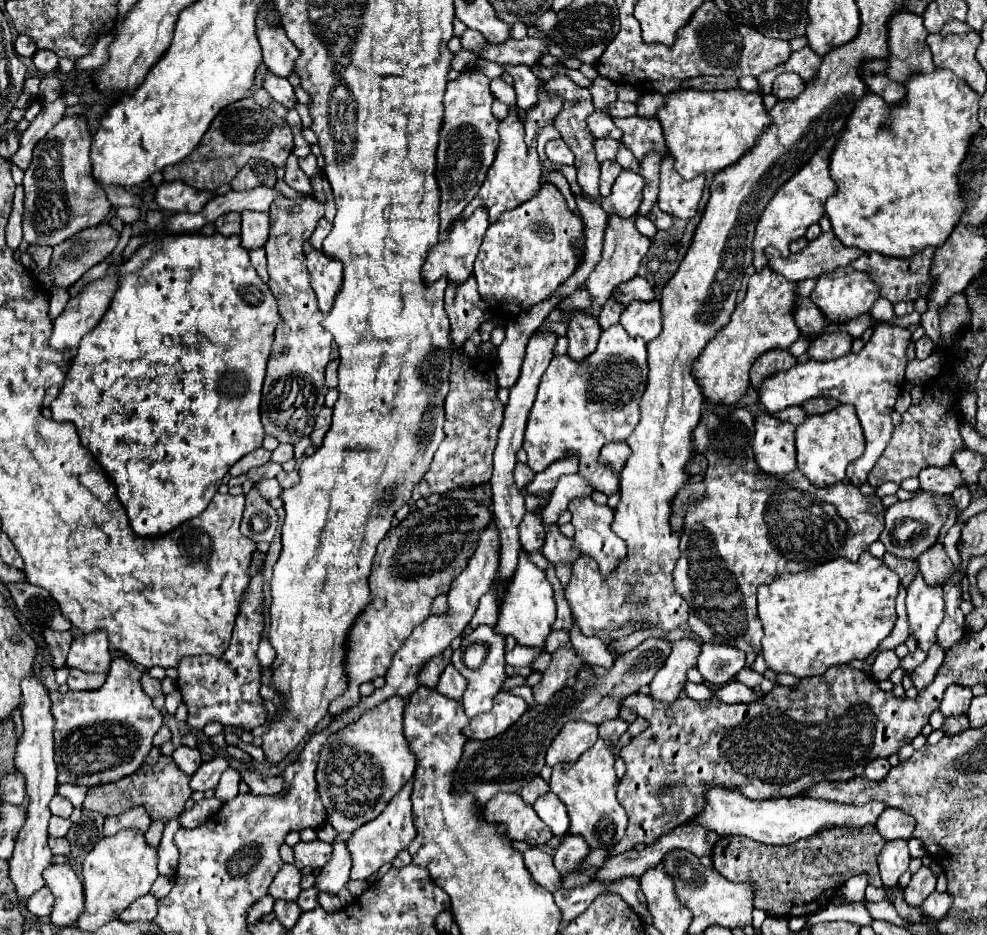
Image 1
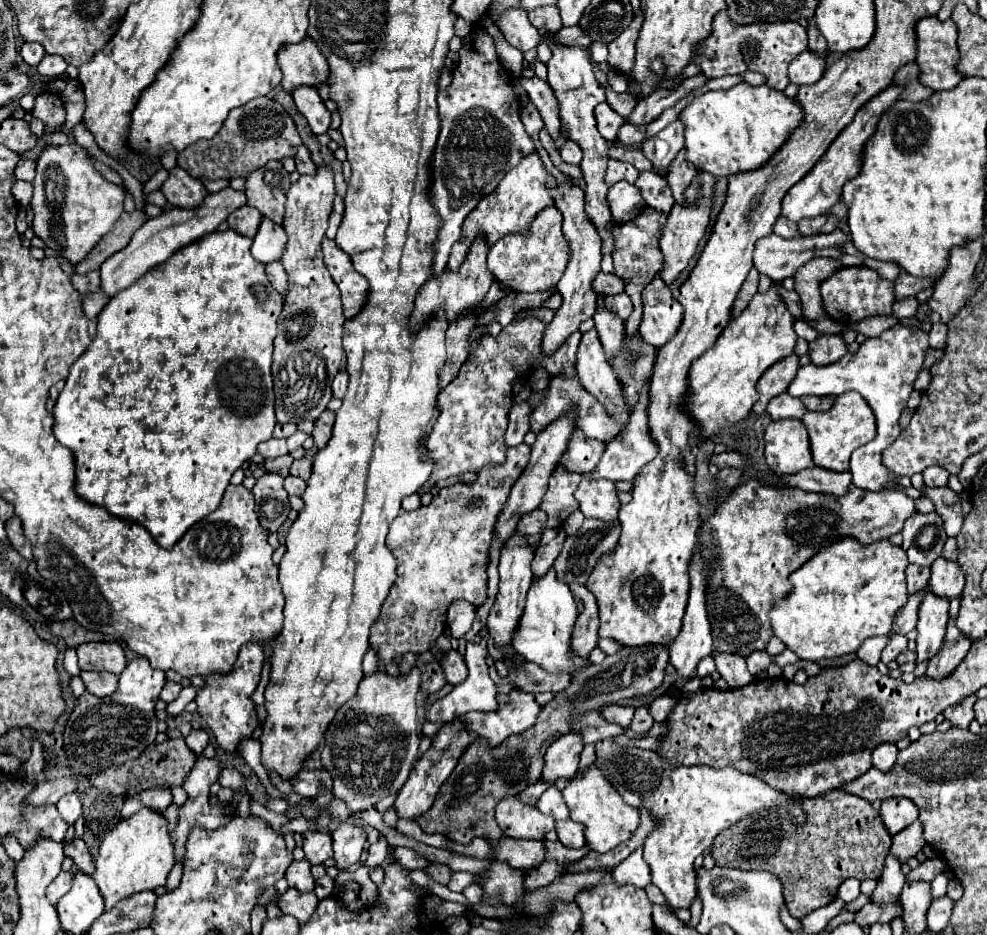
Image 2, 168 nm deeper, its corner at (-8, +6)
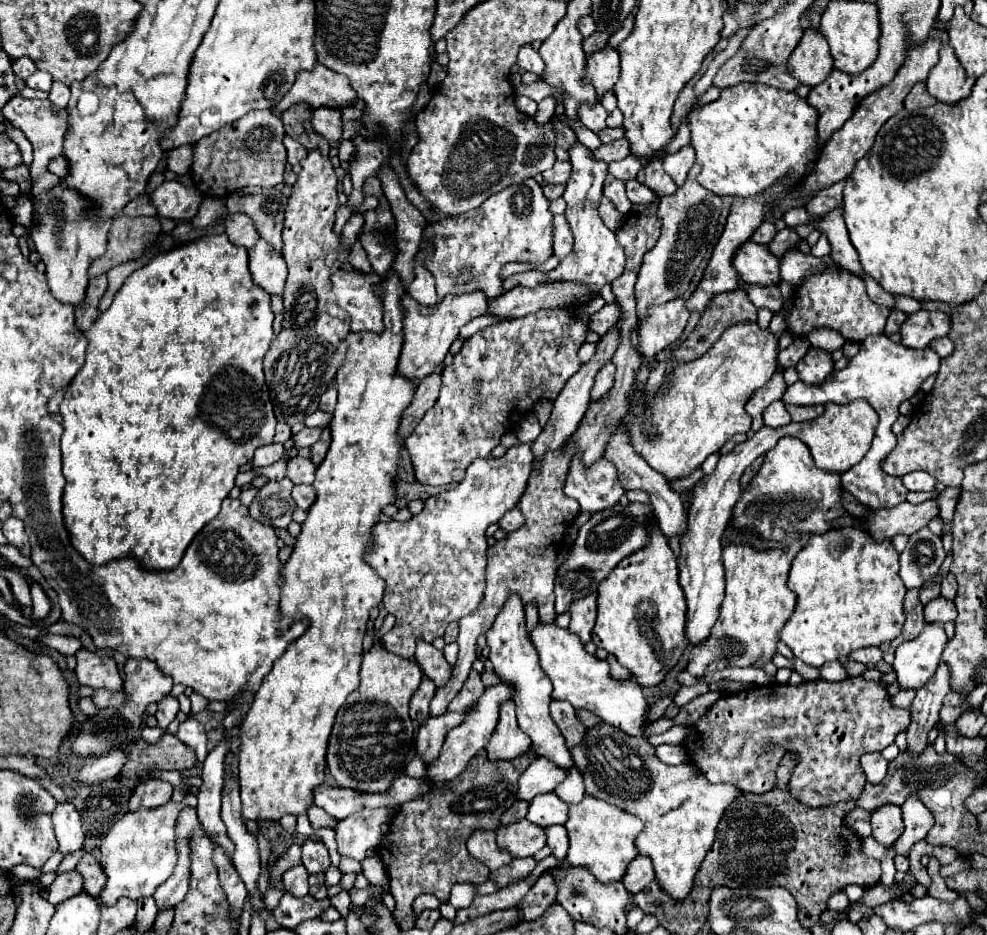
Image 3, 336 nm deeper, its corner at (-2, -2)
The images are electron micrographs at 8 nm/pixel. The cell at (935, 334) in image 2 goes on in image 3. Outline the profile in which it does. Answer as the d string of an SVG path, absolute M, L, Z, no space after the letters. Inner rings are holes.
M949 337L933 339L933 341L929 343L929 347L931 347L939 357L947 357L947 355L951 355L951 353L953 353L953 349L955 349L955 345L953 345L953 341L951 341Z

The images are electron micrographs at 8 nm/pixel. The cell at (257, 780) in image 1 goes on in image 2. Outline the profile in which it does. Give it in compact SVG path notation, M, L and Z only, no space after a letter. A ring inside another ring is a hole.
M301 769L293 779L291 779L291 787L293 793L301 795L301 797L315 797L319 787L327 787L331 789L331 775L327 771L307 771Z

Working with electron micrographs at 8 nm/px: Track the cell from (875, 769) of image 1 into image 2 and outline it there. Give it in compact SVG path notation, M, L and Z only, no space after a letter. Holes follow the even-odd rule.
M883 743L873 751L873 765L879 771L889 771L895 763L895 757L897 757L897 747L891 743Z

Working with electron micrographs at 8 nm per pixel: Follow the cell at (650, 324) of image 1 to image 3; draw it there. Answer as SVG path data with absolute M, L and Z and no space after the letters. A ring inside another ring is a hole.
M673 299L665 305L657 305L649 309L647 319L639 323L639 337L641 349L645 357L655 357L665 347L673 345L681 339L687 321L689 309L685 307L683 299Z

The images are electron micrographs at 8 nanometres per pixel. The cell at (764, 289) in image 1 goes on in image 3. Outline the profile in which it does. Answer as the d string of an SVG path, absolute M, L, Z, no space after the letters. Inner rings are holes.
M739 323L739 325L731 327L731 329L727 329L727 331L721 335L721 339L719 339L705 355L701 355L699 359L687 361L687 363L675 363L673 369L667 371L667 375L665 375L667 385L661 385L659 391L655 393L655 397L649 397L649 399L647 399L647 395L645 395L643 389L631 393L631 397L629 397L629 411L627 411L625 417L623 417L627 435L629 435L629 443L633 445L633 449L637 451L637 455L641 455L641 457L643 457L657 473L661 473L667 481L675 481L675 479L679 479L679 477L683 477L683 475L691 475L691 471L695 471L697 467L701 467L703 461L705 461L711 453L717 453L717 451L725 445L727 439L731 439L735 433L747 433L747 431L749 431L749 427L751 427L751 417L747 415L747 411L745 411L743 407L745 407L745 403L749 401L749 397L753 395L753 391L759 389L761 385L765 385L765 383L771 379L771 375L777 371L777 353L779 353L779 349L777 349L777 339L771 335L771 331L763 331L757 323Z

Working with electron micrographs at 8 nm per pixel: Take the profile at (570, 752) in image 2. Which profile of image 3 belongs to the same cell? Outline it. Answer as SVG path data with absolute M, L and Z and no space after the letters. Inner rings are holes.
M537 757L521 775L517 799L531 803L535 795L555 791L555 787L567 777L567 773L561 767L555 767L549 759Z

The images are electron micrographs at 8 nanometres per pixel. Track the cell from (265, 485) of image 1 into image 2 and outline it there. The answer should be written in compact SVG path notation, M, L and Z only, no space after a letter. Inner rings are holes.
M287 475L285 477L285 483L283 483L283 489L289 493L289 495L301 495L305 491L307 483L301 479L301 477L291 477Z

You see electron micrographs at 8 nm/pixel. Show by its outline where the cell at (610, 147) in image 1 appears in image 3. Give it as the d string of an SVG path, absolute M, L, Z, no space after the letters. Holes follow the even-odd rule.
M661 159L651 161L647 167L641 169L641 183L647 185L651 191L655 191L657 195L673 195L677 191L677 185L673 183L673 179L665 173Z

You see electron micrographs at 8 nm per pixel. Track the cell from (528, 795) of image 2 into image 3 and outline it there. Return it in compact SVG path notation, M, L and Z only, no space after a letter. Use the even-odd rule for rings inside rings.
M517 801L505 811L505 815L501 815L501 825L511 825L515 821L521 821L525 819L525 815L527 815L527 803Z

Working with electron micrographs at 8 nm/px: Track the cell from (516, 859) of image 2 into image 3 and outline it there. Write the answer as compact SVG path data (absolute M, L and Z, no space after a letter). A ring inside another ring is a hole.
M473 831L467 843L467 851L479 859L489 871L497 871L503 865L509 865L513 857L507 851L499 851L495 843L495 831Z

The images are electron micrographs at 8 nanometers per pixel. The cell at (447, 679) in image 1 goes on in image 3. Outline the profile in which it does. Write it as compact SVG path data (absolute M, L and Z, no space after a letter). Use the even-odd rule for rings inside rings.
M417 641L415 661L421 665L425 677L429 677L437 687L443 687L451 677L451 665L445 661L443 653L431 643Z

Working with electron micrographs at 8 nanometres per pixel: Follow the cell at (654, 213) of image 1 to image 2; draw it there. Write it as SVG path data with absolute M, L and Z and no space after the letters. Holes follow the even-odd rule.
M643 171L635 185L641 189L647 207L655 209L657 213L669 213L675 205L675 199L665 177L659 177L655 171Z

